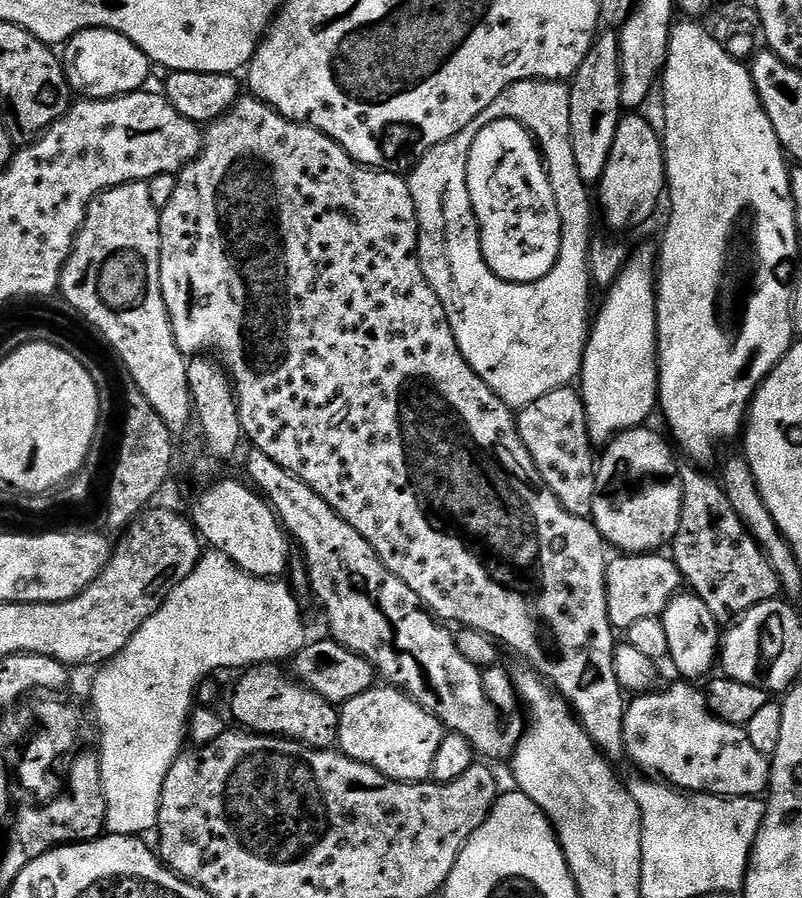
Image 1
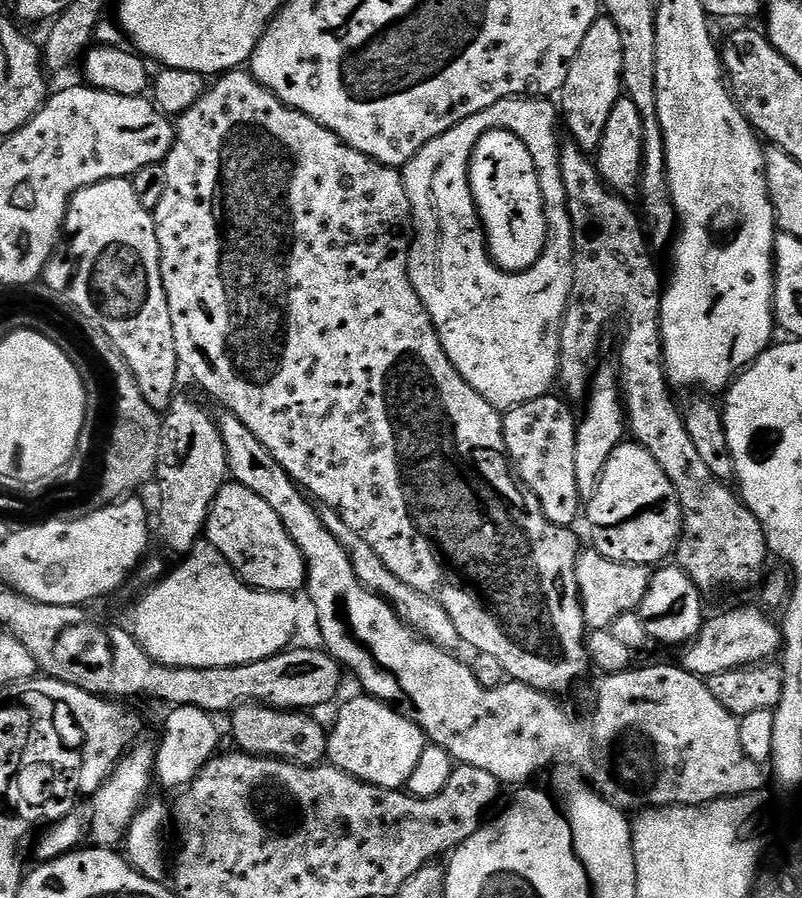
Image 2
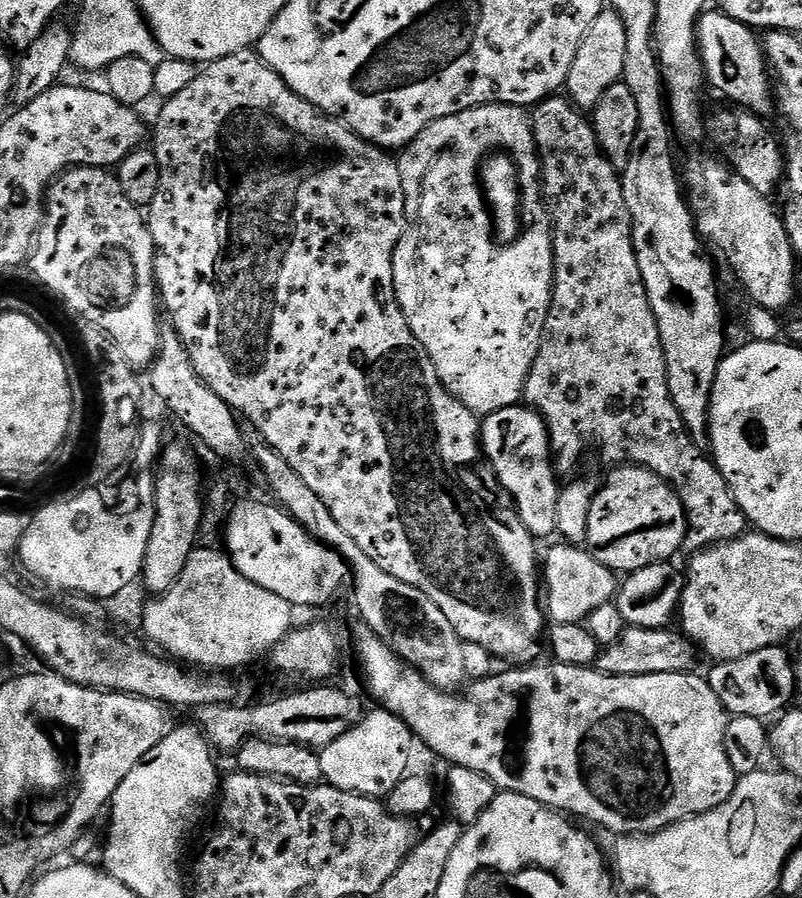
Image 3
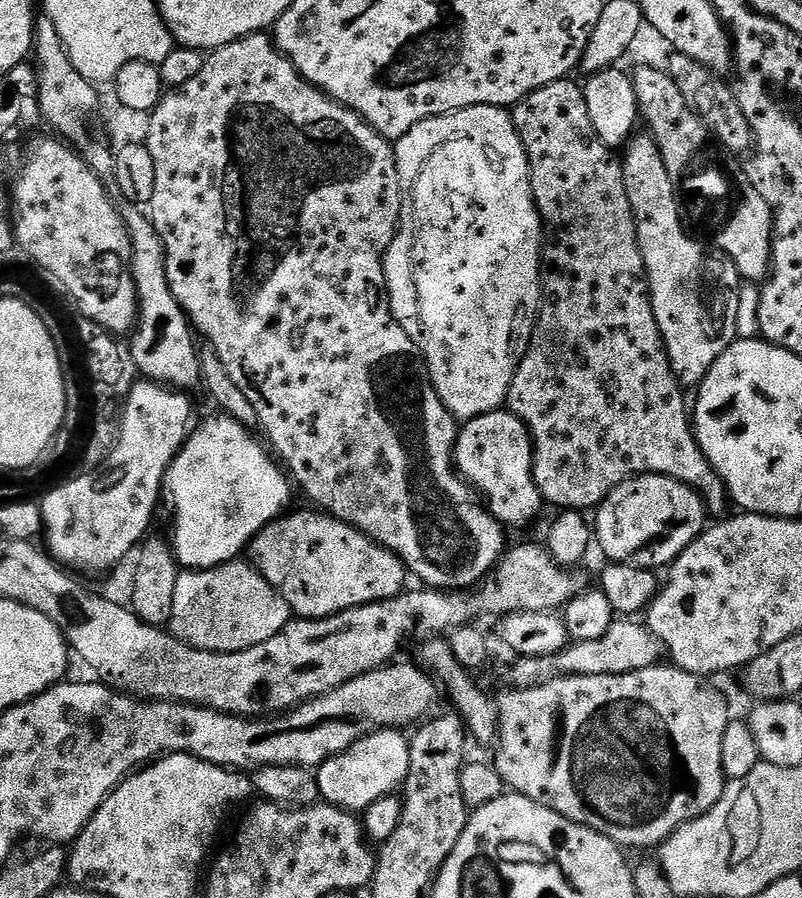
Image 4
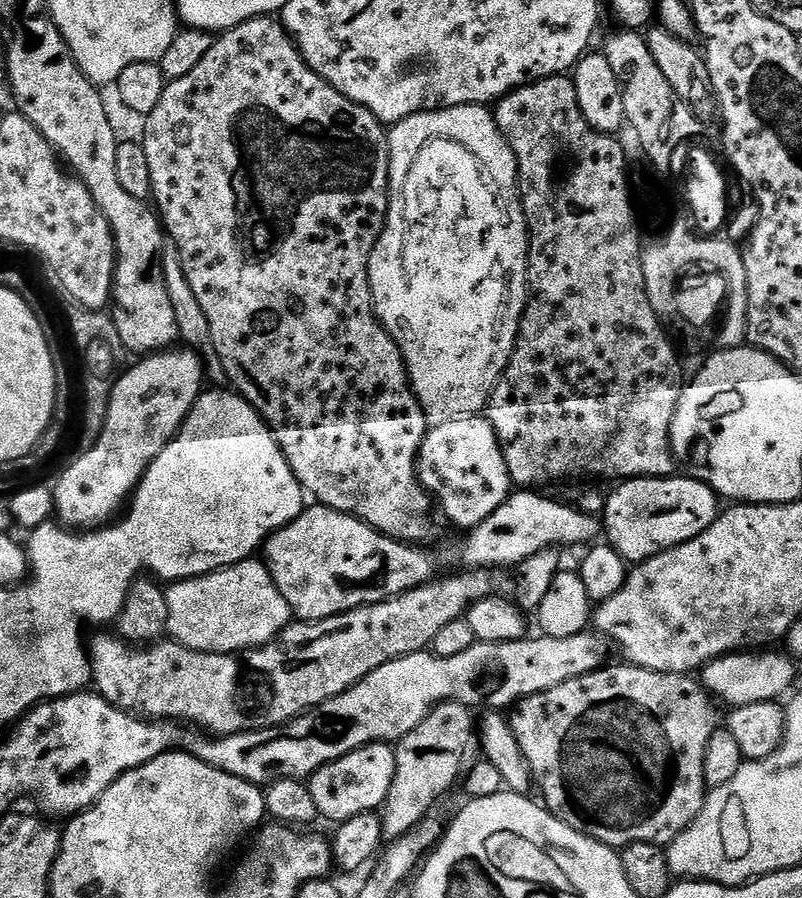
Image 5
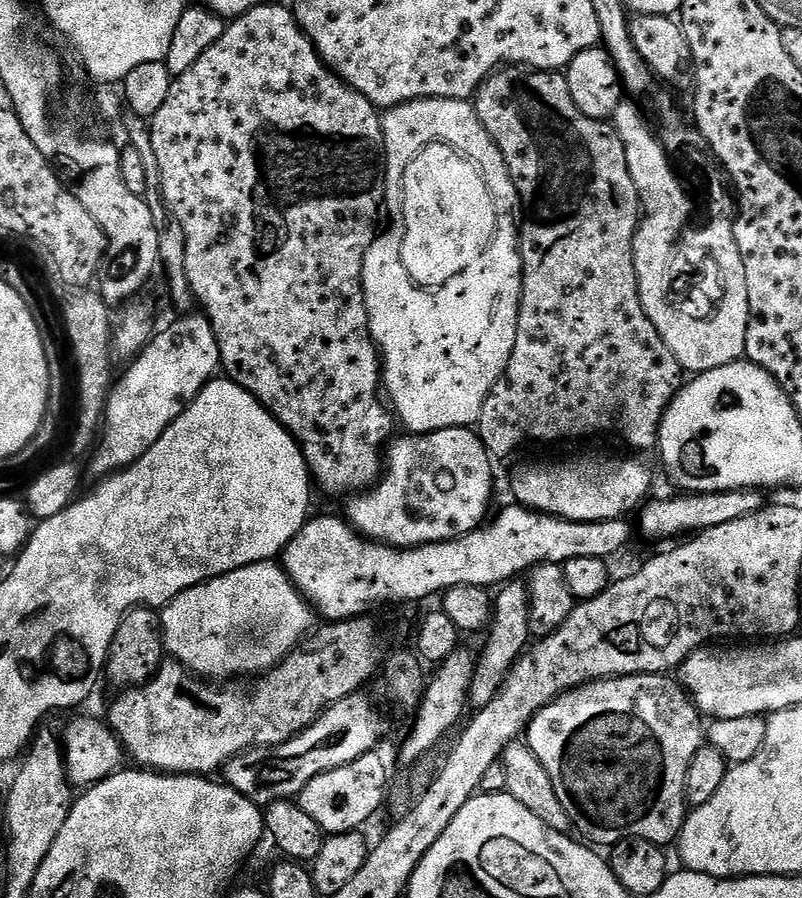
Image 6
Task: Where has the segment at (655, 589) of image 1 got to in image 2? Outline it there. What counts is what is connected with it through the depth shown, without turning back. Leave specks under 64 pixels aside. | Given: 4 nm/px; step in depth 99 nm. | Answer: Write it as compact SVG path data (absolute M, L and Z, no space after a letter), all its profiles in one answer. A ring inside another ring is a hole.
M595 550L581 551L576 560L576 573L580 587L580 601L584 607L584 622L592 630L608 630L612 621L622 614L635 612L652 581L652 572L646 564L623 564L606 558Z

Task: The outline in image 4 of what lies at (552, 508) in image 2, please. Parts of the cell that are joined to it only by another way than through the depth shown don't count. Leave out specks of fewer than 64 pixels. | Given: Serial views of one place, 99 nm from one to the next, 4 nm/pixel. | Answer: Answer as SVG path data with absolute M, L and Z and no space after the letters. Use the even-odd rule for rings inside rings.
M497 410L467 421L456 434L454 463L457 472L482 494L488 511L501 526L528 524L542 509L540 491L532 478L532 440L528 437L528 428L512 412Z

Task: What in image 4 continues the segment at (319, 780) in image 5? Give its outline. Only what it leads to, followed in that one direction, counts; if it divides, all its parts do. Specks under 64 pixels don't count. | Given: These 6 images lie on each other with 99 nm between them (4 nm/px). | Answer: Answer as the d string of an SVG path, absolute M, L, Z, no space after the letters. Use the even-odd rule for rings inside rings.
M383 728L366 738L354 742L342 754L331 756L325 764L315 769L321 797L335 808L344 808L353 814L363 813L378 798L393 795L403 785L410 770L409 737L395 728Z

